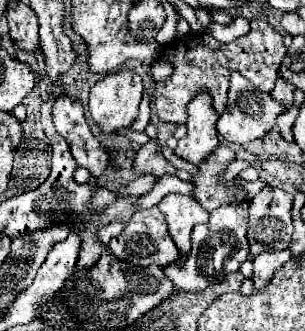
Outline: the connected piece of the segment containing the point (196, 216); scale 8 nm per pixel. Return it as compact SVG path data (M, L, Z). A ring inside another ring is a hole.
M168 194L160 200L158 208L164 212L172 240L176 242L180 254L190 252L190 232L196 224L208 222L208 210L202 208L194 196Z

